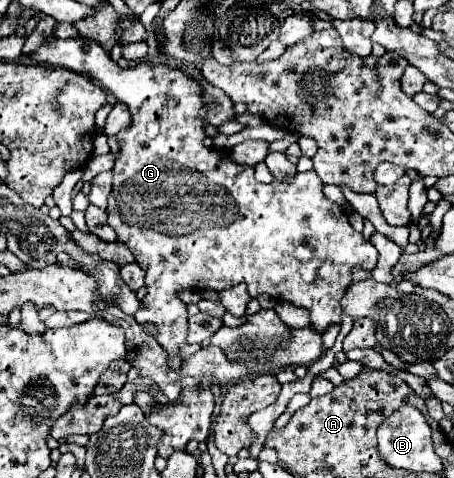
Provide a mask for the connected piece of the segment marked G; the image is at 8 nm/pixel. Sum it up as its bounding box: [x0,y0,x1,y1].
[30,39,378,355]

